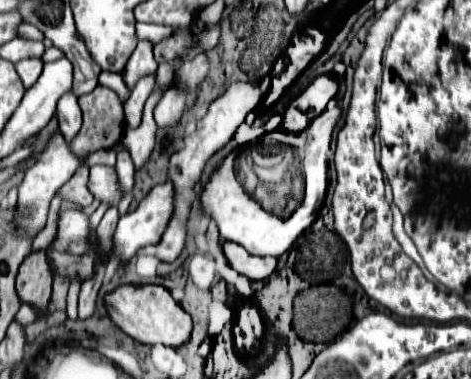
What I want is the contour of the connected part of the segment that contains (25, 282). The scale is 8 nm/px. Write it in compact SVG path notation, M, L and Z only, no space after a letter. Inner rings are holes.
M45 252L29 254L17 274L17 296L21 302L33 306L39 316L45 316L51 302L51 282L53 274Z

